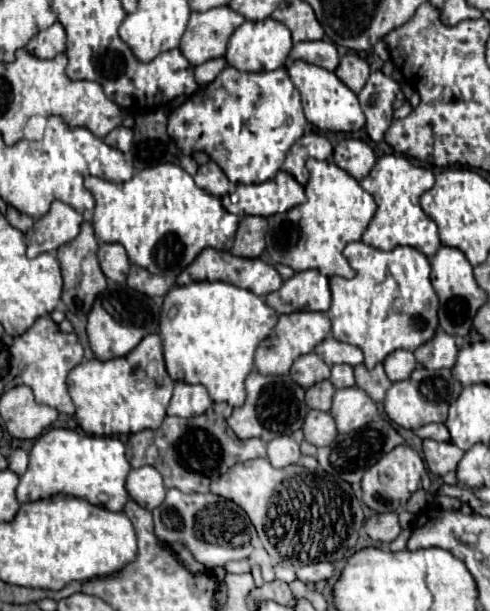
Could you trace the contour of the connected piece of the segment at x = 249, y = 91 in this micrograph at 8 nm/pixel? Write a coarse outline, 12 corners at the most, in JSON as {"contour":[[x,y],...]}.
{"contour":[[227,66],[167,122],[235,184],[271,180],[305,132],[285,68]]}

